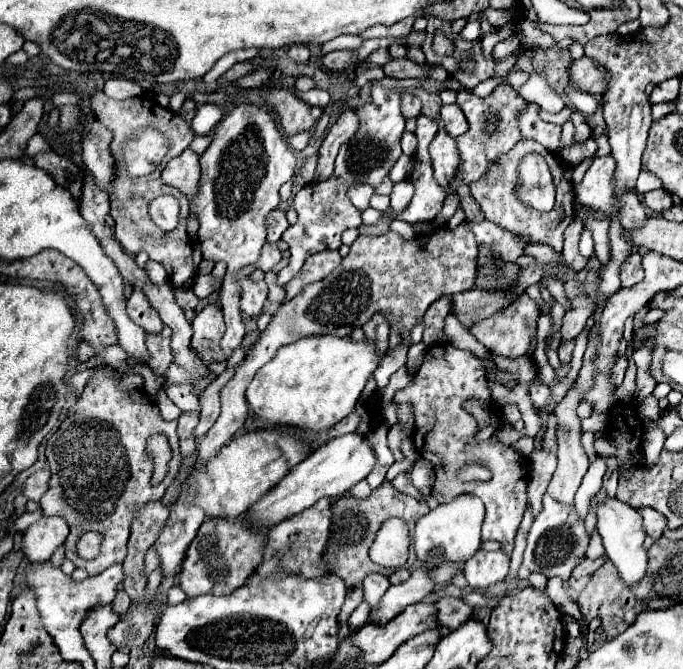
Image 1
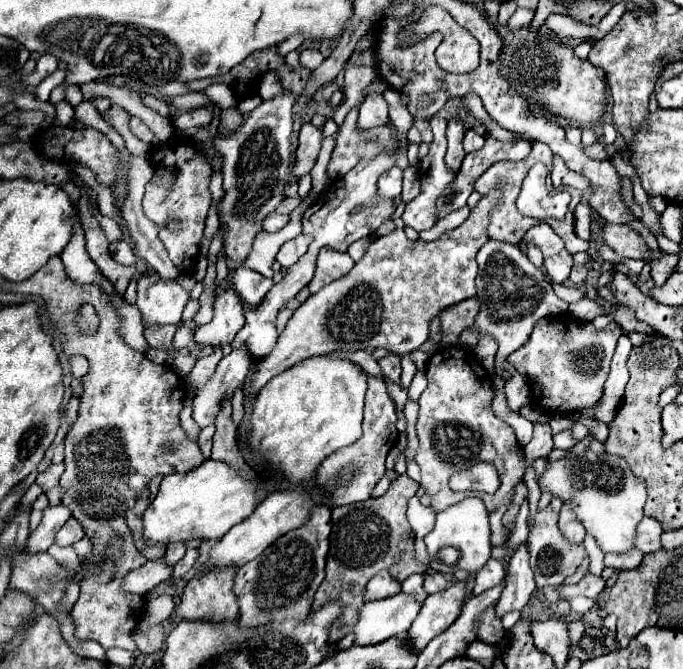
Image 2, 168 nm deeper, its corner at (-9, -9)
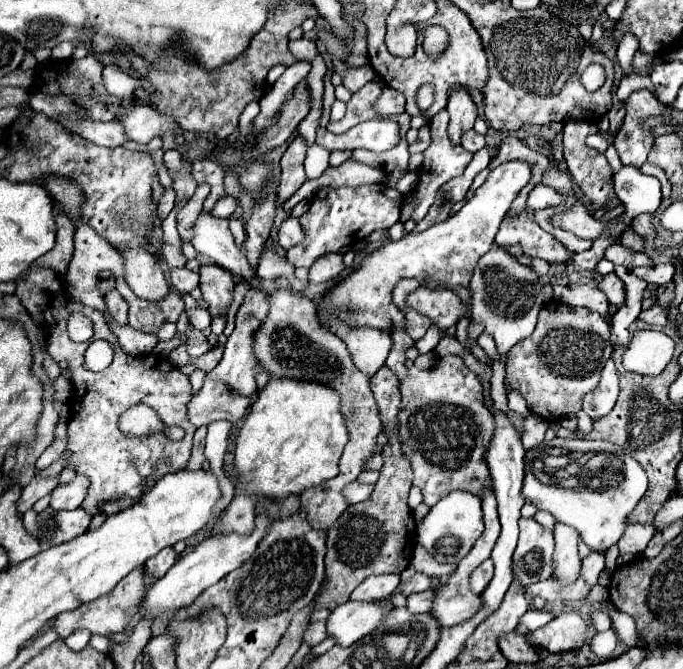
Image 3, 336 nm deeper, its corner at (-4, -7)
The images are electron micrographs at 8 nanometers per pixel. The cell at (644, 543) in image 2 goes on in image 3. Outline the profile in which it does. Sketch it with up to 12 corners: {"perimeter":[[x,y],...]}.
{"perimeter":[[628,525],[618,541],[620,553],[642,553],[654,525]]}

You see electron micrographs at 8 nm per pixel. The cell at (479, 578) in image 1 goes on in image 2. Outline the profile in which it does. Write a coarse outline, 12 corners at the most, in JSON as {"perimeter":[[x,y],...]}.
{"perimeter":[[489,559],[475,577],[475,595],[501,585],[505,567]]}

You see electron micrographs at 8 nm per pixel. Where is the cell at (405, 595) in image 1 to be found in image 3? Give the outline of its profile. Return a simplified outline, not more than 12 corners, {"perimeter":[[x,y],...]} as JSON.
{"perimeter":[[348,601],[328,617],[328,637],[350,647],[388,613],[374,601]]}

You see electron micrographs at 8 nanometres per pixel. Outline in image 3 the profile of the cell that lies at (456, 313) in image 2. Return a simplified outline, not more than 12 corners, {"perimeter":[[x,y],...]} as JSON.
{"perimeter":[[418,287],[406,307],[438,325],[456,325],[466,315],[460,297]]}

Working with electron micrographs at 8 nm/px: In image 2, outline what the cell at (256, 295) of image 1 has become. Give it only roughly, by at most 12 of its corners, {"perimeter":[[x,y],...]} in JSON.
{"perimeter":[[235,267],[233,289],[249,307],[261,305],[273,281]]}

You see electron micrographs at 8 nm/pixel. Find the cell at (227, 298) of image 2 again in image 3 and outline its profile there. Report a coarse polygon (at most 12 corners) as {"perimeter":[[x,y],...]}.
{"perimeter":[[200,265],[202,297],[210,313],[228,311],[234,291],[232,273]]}

